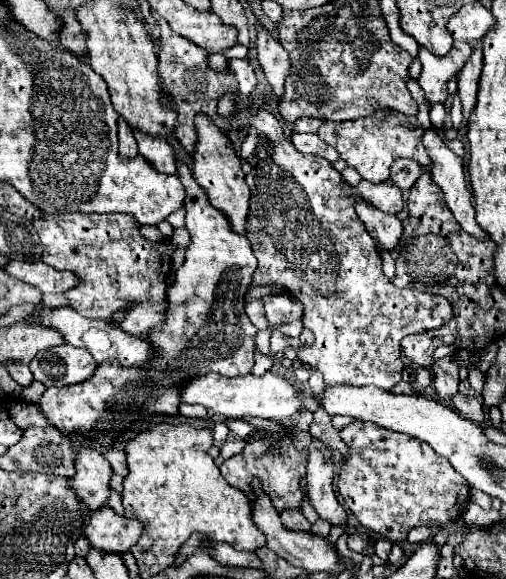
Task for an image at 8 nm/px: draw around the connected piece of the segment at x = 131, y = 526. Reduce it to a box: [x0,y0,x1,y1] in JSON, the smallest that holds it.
[84,506,142,554]

